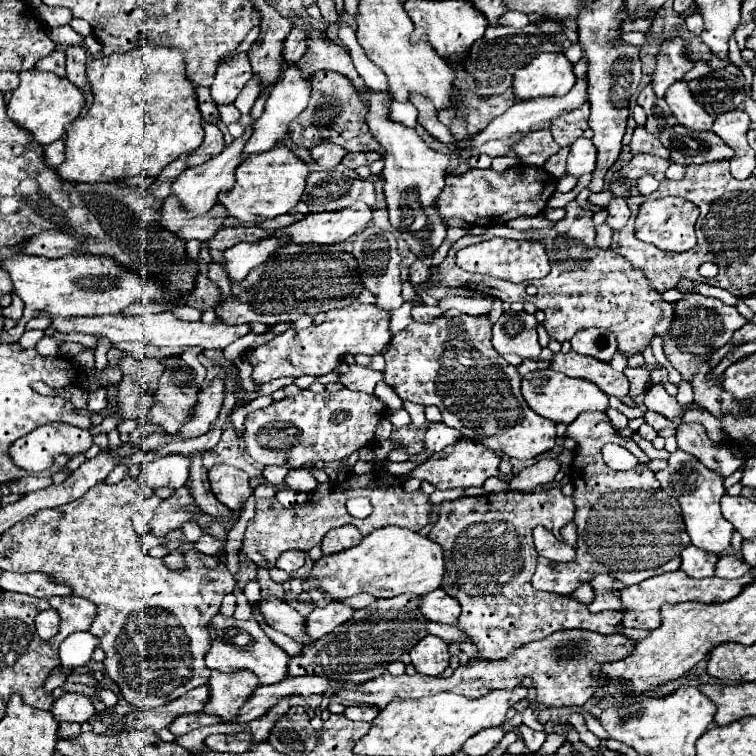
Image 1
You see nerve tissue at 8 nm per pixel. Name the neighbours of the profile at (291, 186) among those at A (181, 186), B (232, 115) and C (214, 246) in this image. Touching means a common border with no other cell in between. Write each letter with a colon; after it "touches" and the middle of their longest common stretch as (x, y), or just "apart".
A: touches (233, 183)
B: apart
C: touches (249, 223)

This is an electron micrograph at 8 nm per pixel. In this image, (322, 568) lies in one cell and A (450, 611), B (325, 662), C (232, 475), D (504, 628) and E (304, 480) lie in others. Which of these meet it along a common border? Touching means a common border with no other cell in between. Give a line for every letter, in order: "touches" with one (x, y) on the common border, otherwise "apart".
A: touches (431, 591)
B: touches (400, 595)
C: apart
D: touches (442, 555)
E: apart

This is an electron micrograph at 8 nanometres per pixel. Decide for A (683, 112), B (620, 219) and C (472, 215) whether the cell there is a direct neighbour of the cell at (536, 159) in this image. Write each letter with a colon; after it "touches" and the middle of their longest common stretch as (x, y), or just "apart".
A: apart
B: apart
C: touches (531, 166)

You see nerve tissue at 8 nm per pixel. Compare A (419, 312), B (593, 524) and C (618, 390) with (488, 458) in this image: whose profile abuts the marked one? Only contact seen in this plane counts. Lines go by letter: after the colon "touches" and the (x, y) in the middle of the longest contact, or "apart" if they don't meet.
A: apart
B: apart
C: apart

